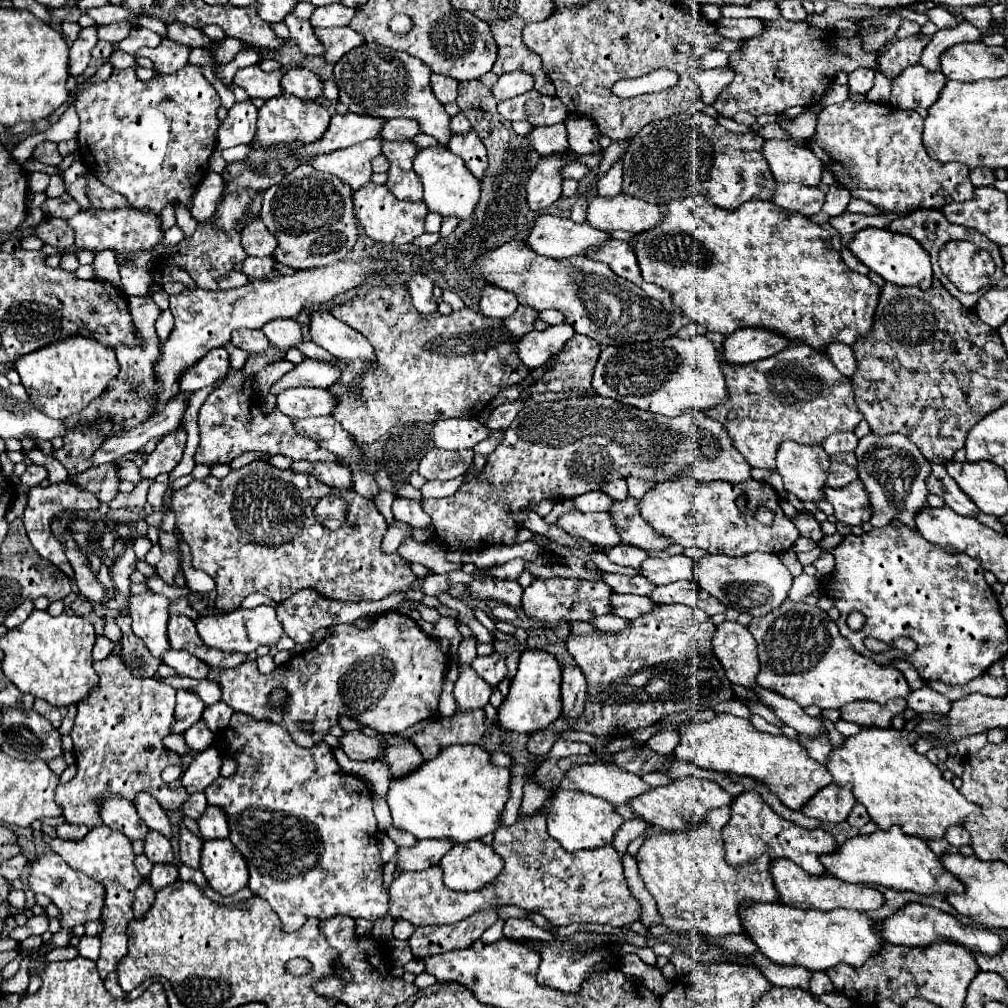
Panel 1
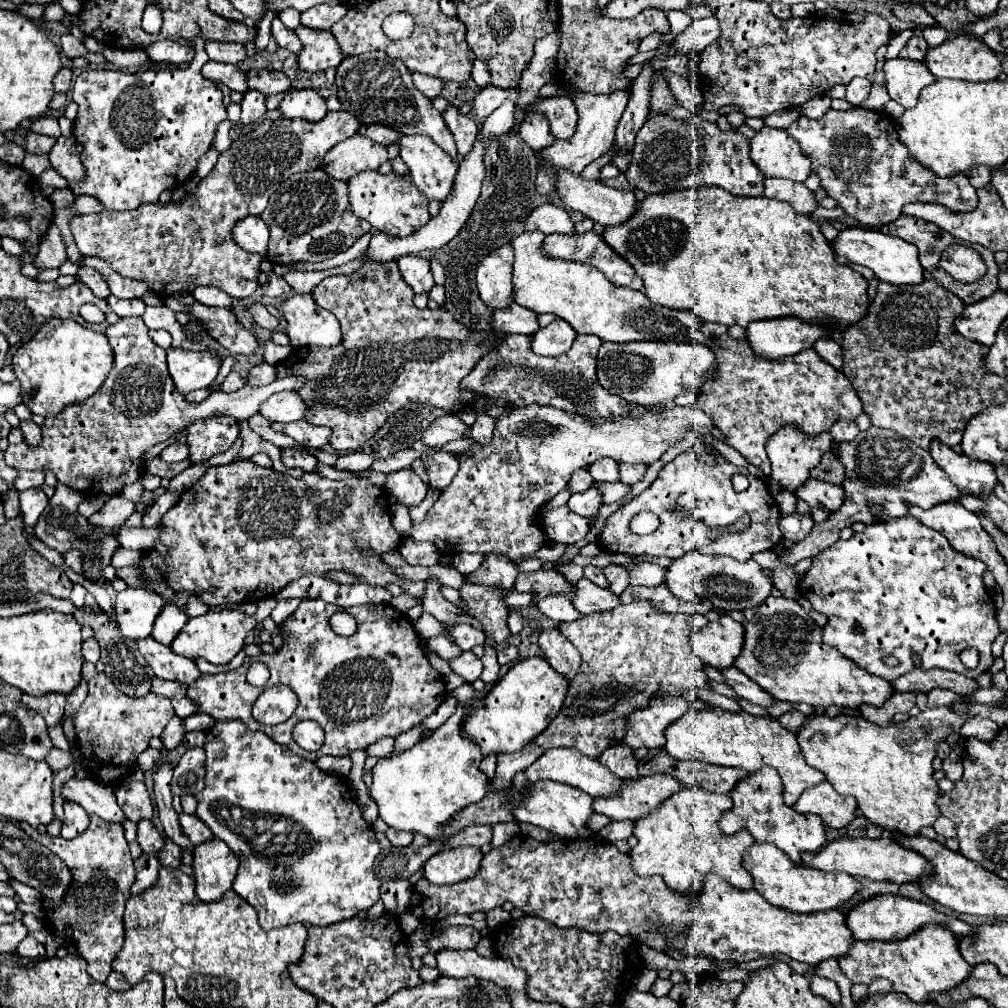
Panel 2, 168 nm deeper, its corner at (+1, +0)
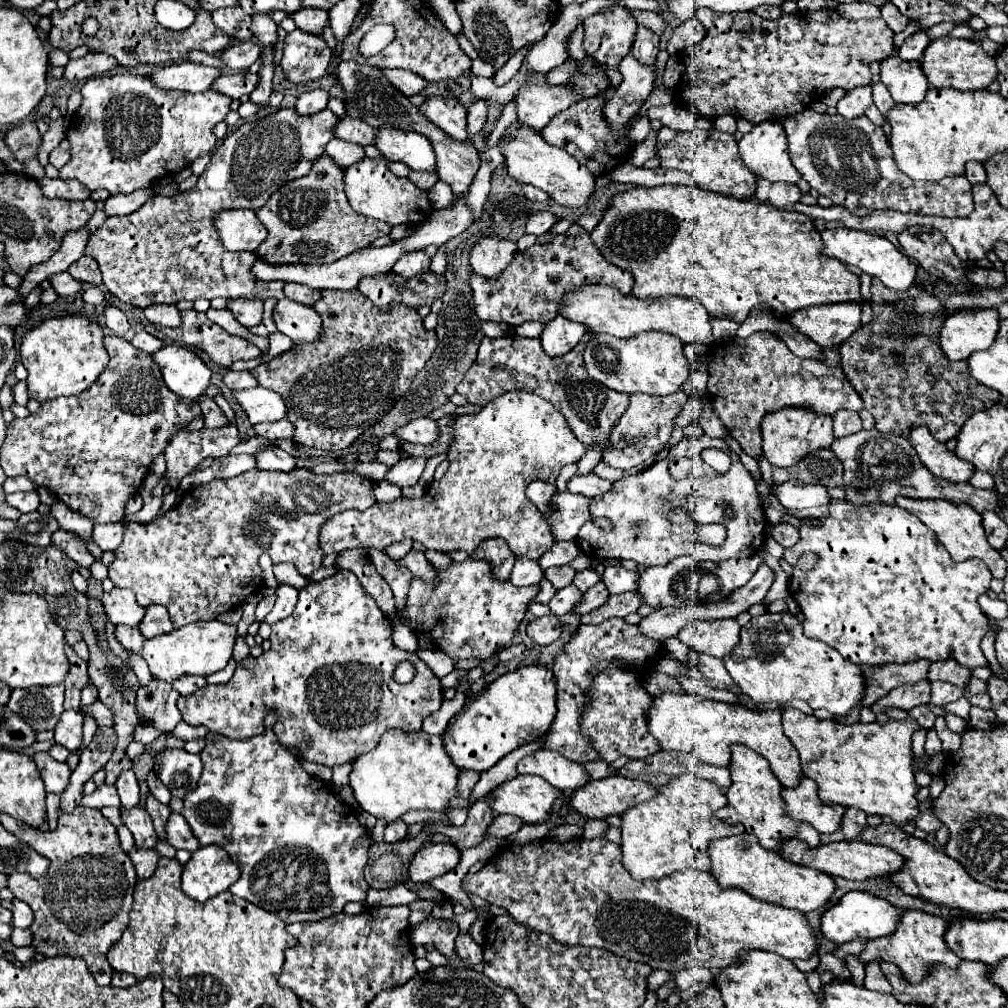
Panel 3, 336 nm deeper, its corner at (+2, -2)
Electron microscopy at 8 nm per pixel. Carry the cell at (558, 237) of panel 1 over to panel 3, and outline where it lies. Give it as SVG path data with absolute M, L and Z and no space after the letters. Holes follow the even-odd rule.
M536 211L528 217L528 223L526 223L526 233L530 235L542 235L546 233L554 223L556 223L556 215L554 213L548 213L548 211Z

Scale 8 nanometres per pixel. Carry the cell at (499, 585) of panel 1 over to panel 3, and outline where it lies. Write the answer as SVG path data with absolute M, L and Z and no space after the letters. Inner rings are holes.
M500 539L482 541L470 557L488 561L494 567L494 575L500 577L502 581L506 581L510 577L512 565L516 561L516 555L512 553L512 549L508 549L508 545L504 545L504 541L500 541Z

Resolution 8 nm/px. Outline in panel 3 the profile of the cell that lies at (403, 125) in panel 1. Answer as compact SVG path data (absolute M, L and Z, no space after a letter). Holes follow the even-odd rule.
M344 117L336 123L336 129L334 129L334 137L338 139L344 139L344 141L350 141L350 143L358 143L358 145L372 145L374 143L374 135L376 131L360 121L360 119L354 119L354 117Z

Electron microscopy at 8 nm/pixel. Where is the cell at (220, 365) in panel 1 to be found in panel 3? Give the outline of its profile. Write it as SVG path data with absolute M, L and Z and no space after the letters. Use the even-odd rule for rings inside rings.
M166 345L152 353L152 361L160 367L166 387L180 397L198 399L210 385L212 371L186 347Z

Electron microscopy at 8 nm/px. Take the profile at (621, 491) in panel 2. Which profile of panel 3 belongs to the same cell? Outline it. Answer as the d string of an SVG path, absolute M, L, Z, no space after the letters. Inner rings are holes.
M594 473L574 475L574 477L568 481L568 491L570 491L570 493L580 493L580 495L586 495L586 497L590 497L590 499L596 497L596 495L604 495L610 487L612 487L612 481L600 479L600 477L596 477Z

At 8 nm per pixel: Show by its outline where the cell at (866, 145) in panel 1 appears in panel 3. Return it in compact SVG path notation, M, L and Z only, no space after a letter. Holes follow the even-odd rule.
M804 109L798 115L782 119L786 137L788 137L788 149L790 159L794 167L800 171L800 175L810 183L812 189L816 189L820 195L826 195L834 201L834 205L846 207L854 215L868 215L876 209L894 209L902 213L918 213L918 215L942 215L942 217L968 217L974 209L972 201L972 185L966 177L944 177L940 181L914 181L908 175L904 175L900 169L896 169L896 163L892 159L892 149L886 141L886 135L882 127L874 125L868 117L858 119L844 119L842 115L820 115L814 109Z

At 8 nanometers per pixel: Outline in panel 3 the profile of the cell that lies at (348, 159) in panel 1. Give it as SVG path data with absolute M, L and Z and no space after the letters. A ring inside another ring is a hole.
M332 139L328 145L326 145L326 153L342 167L350 167L354 163L358 163L362 157L364 157L364 149L356 143L348 143L348 141L342 141L342 139Z

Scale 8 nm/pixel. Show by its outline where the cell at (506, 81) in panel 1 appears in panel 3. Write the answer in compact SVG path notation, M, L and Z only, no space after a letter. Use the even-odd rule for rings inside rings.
M480 99L476 101L472 107L468 107L468 139L476 137L476 133L482 131L484 123L486 123L486 115L488 115L488 109L486 109L486 103Z

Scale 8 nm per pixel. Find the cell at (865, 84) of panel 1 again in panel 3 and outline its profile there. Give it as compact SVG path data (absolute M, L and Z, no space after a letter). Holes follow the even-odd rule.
M866 85L866 87L856 87L852 91L848 91L836 105L838 113L846 119L856 119L856 117L862 117L866 107L870 107L874 101L872 101L872 87Z

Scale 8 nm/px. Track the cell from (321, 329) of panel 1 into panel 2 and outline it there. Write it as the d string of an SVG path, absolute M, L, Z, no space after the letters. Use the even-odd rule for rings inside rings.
M293 295L285 299L283 313L287 319L287 335L293 347L335 347L341 343L341 329L337 319L317 307L311 295Z

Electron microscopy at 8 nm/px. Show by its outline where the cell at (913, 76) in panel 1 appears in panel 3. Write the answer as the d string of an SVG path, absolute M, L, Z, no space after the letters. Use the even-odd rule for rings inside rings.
M888 57L880 63L880 79L896 103L920 103L928 93L928 81L918 61Z

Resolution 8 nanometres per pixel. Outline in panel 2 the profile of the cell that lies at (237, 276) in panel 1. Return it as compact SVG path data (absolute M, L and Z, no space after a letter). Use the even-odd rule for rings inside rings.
M272 271L270 275L268 273L260 273L258 276L259 286L262 286L263 292L267 297L280 297L289 295L291 287L283 281L283 277L277 277Z

